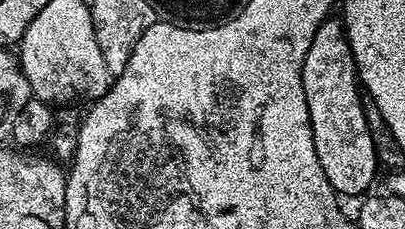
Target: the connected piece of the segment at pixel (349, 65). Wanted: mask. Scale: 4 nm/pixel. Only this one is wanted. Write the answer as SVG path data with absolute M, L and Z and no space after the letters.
M343 20L323 21L318 31L314 31L310 51L306 51L306 59L302 63L302 87L306 91L306 107L310 111L314 151L318 155L318 163L322 163L322 171L326 171L330 187L345 198L359 198L367 194L376 177L378 162L374 139L364 114L356 61L352 58L352 48L344 31Z

